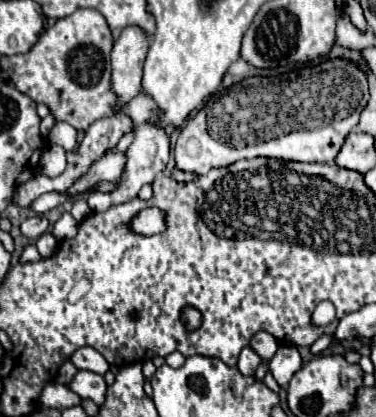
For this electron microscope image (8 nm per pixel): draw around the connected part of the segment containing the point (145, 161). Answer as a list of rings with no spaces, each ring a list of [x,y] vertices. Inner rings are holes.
[[[142,123],[142,125],[136,127],[134,135],[136,135],[134,143],[126,149],[126,167],[122,171],[122,177],[118,179],[116,189],[110,191],[110,193],[94,191],[88,197],[88,205],[90,205],[92,211],[106,211],[112,205],[136,199],[142,185],[152,183],[166,169],[166,163],[168,163],[168,157],[170,157],[170,137],[168,137],[168,133],[160,131],[160,127],[152,127],[152,123]]]

